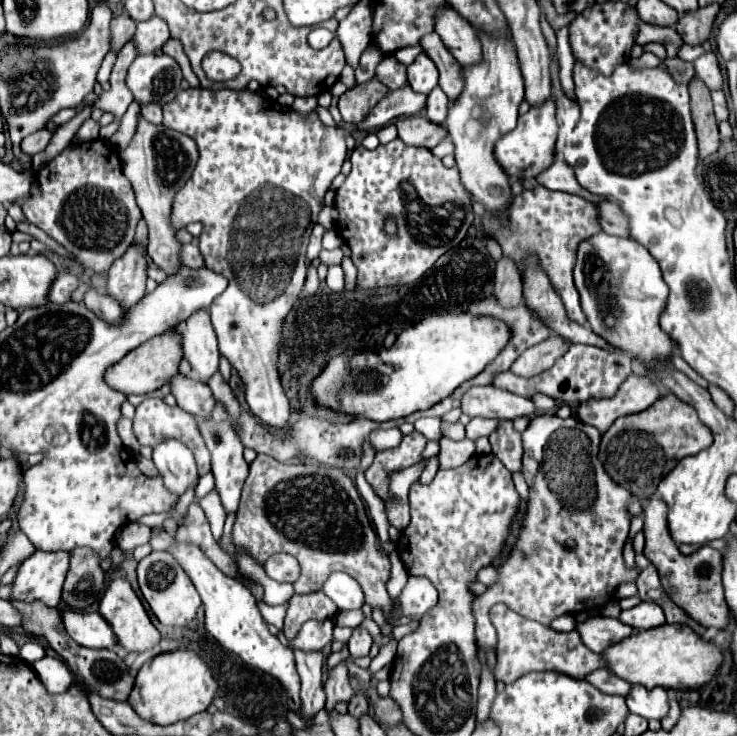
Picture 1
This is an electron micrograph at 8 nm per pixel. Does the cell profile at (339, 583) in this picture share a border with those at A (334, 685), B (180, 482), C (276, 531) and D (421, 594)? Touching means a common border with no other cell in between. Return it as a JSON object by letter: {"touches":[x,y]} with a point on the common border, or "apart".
{"A":"apart","B":"apart","C":{"touches":[350,576]},"D":"apart"}

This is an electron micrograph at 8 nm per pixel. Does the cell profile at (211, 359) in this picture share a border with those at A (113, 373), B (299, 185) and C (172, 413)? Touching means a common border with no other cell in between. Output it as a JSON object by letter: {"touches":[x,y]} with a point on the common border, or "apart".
{"A":{"touches":[181,341]},"B":{"touches":[214,331]},"C":"apart"}

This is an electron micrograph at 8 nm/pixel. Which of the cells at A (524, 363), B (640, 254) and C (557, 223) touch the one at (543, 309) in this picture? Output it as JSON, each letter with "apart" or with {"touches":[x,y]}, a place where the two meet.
{"A":{"touches":[561,336]},"B":{"touches":[601,337]},"C":{"touches":[555,292]}}

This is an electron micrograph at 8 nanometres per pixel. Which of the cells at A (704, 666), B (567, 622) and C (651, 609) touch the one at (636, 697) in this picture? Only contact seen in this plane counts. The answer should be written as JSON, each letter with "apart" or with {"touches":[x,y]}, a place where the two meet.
{"A":{"touches":[648,687]},"B":"apart","C":"apart"}

